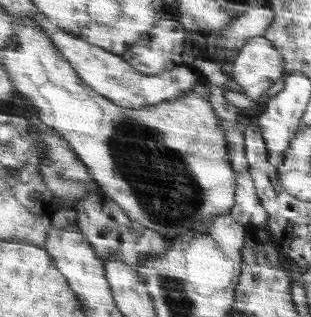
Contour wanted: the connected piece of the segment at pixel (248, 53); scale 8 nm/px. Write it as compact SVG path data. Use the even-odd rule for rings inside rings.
M265 36L252 38L236 59L234 80L248 97L263 100L276 80L286 77L286 64L271 40Z

